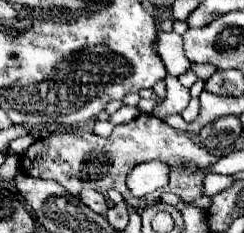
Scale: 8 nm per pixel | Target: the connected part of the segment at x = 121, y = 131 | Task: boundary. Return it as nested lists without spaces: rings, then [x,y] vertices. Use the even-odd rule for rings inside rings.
[[[141,114],[127,124],[115,126],[111,136],[107,136],[107,138],[101,138],[101,136],[97,136],[93,132],[85,132],[85,130],[51,134],[45,140],[37,140],[23,154],[21,164],[29,176],[57,180],[73,196],[77,196],[81,190],[87,190],[87,188],[97,190],[97,192],[115,188],[121,192],[121,196],[125,198],[125,202],[131,208],[141,210],[141,208],[147,208],[149,204],[153,204],[155,200],[153,200],[153,194],[149,194],[145,198],[135,198],[129,192],[129,188],[125,184],[125,176],[129,174],[129,170],[133,166],[137,166],[141,162],[149,162],[149,160],[161,160],[161,162],[169,164],[171,166],[169,184],[161,192],[175,192],[181,196],[183,202],[193,202],[203,194],[205,174],[185,174],[179,166],[183,166],[187,162],[191,162],[195,166],[213,166],[219,158],[221,158],[221,154],[205,150],[201,144],[191,140],[187,132],[179,132],[179,130],[171,128],[169,124],[155,118],[153,114]]]

